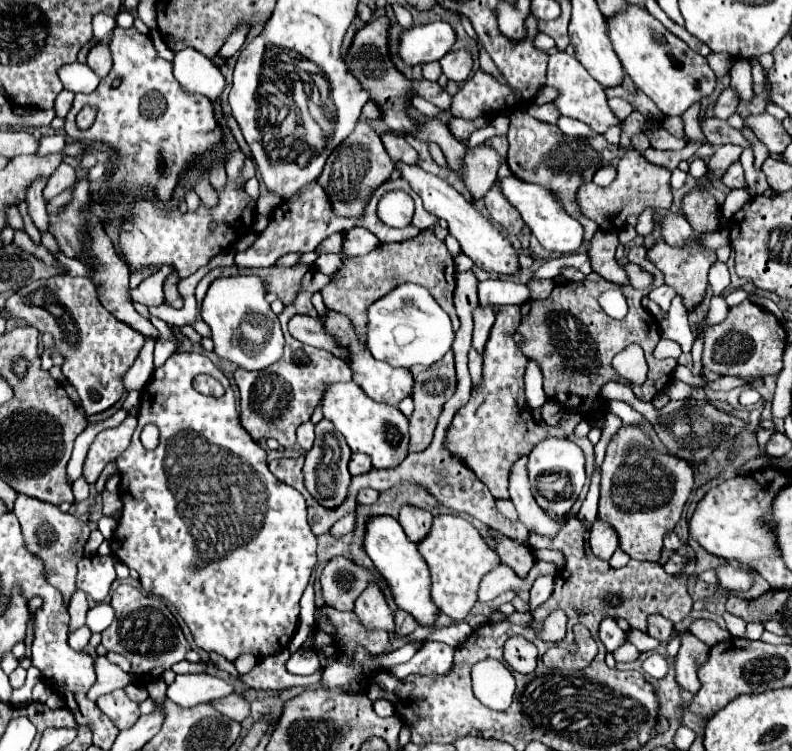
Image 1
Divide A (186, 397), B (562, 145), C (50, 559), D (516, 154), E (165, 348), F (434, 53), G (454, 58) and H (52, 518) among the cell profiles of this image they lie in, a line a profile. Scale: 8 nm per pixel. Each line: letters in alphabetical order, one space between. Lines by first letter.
A
B D
C H
E
F
G

